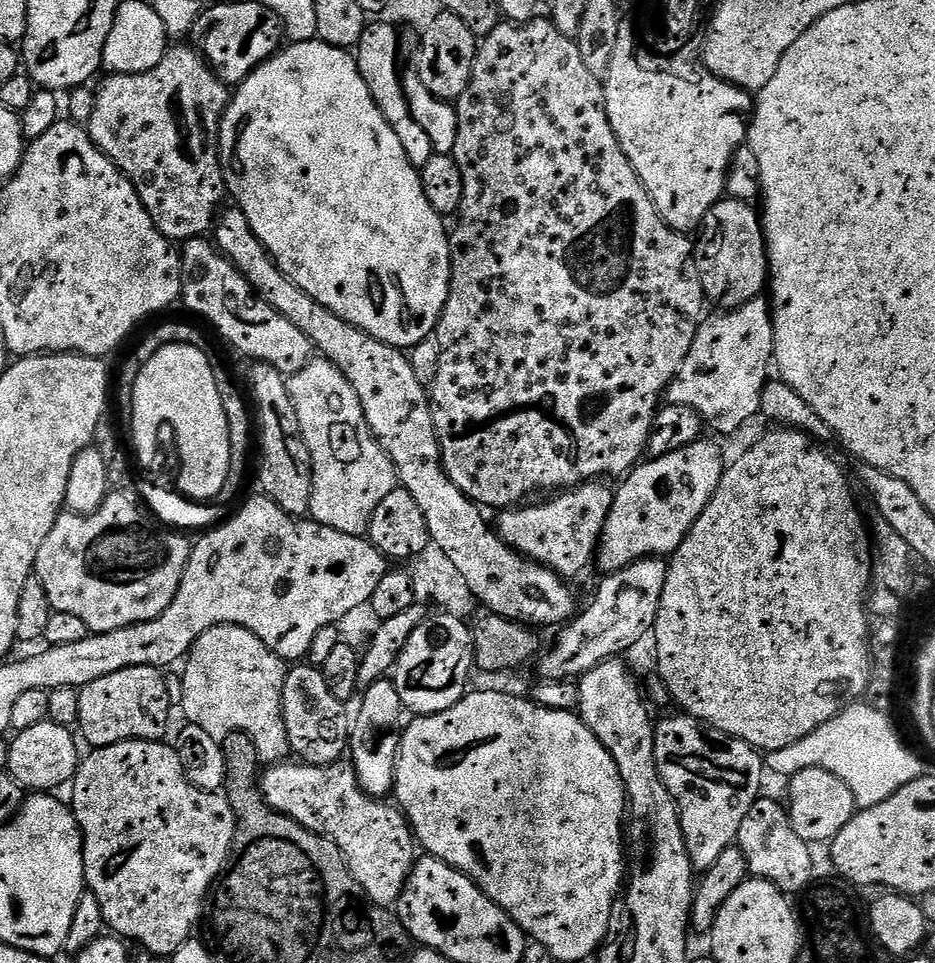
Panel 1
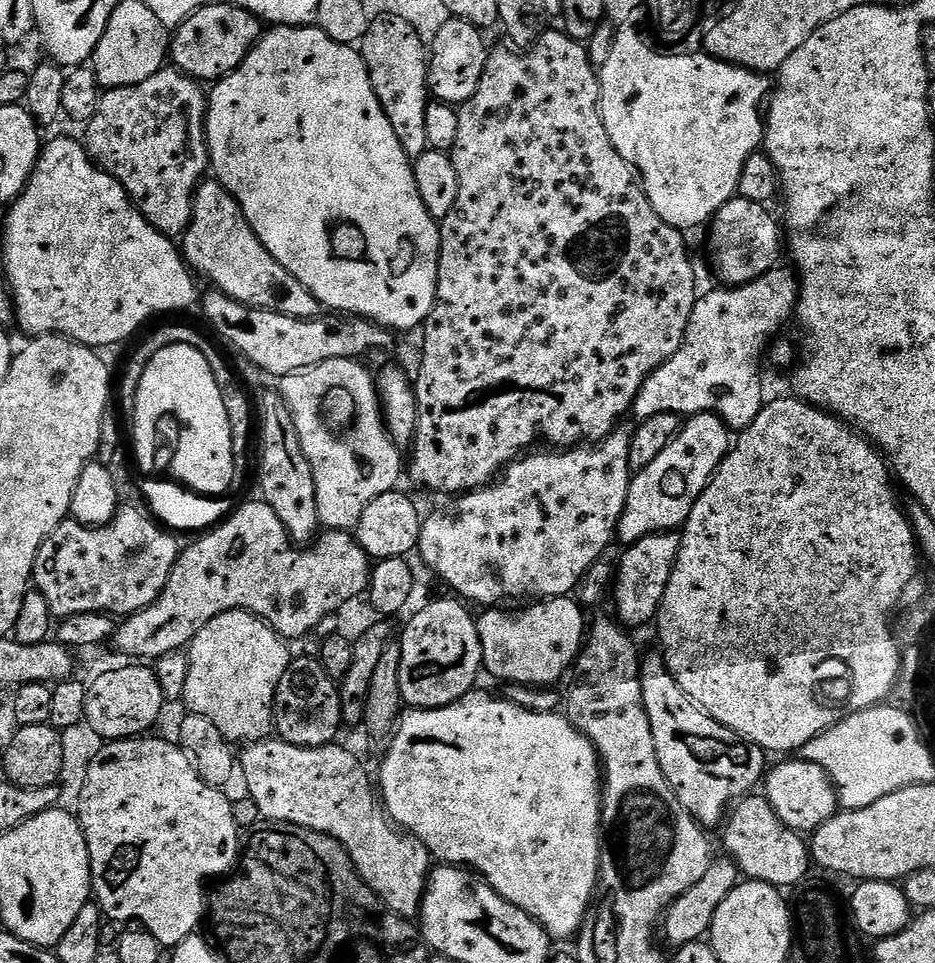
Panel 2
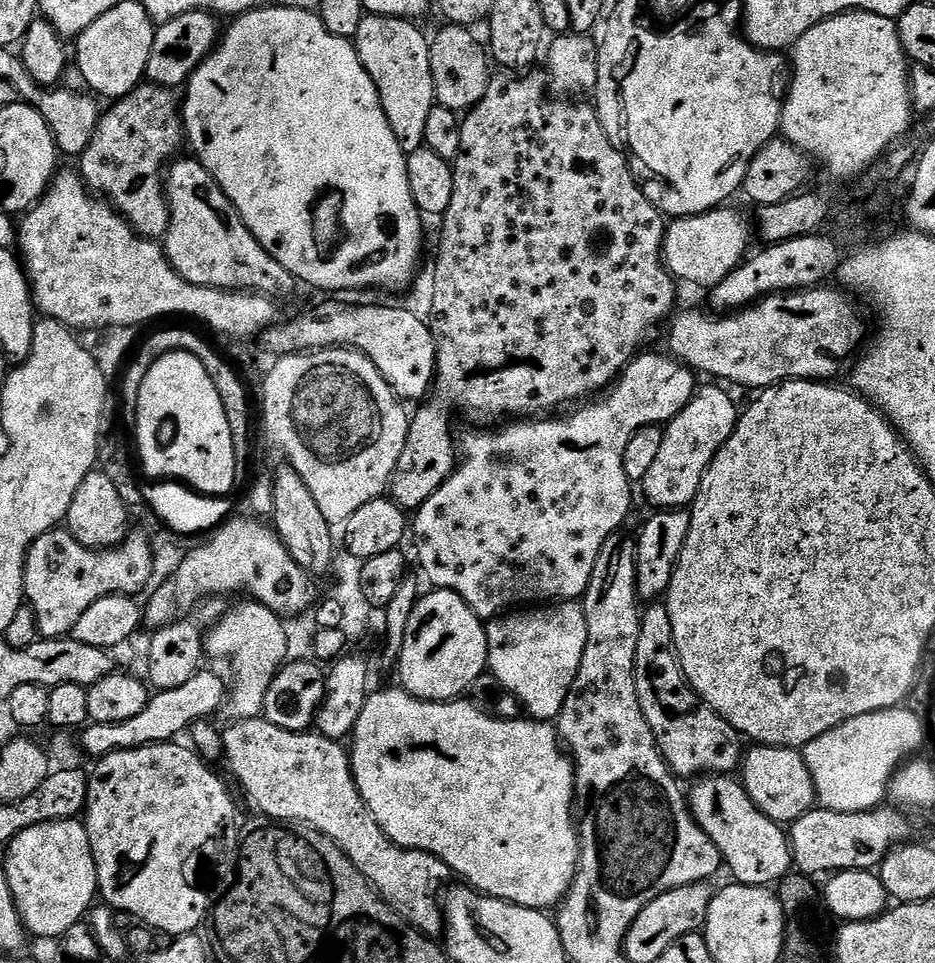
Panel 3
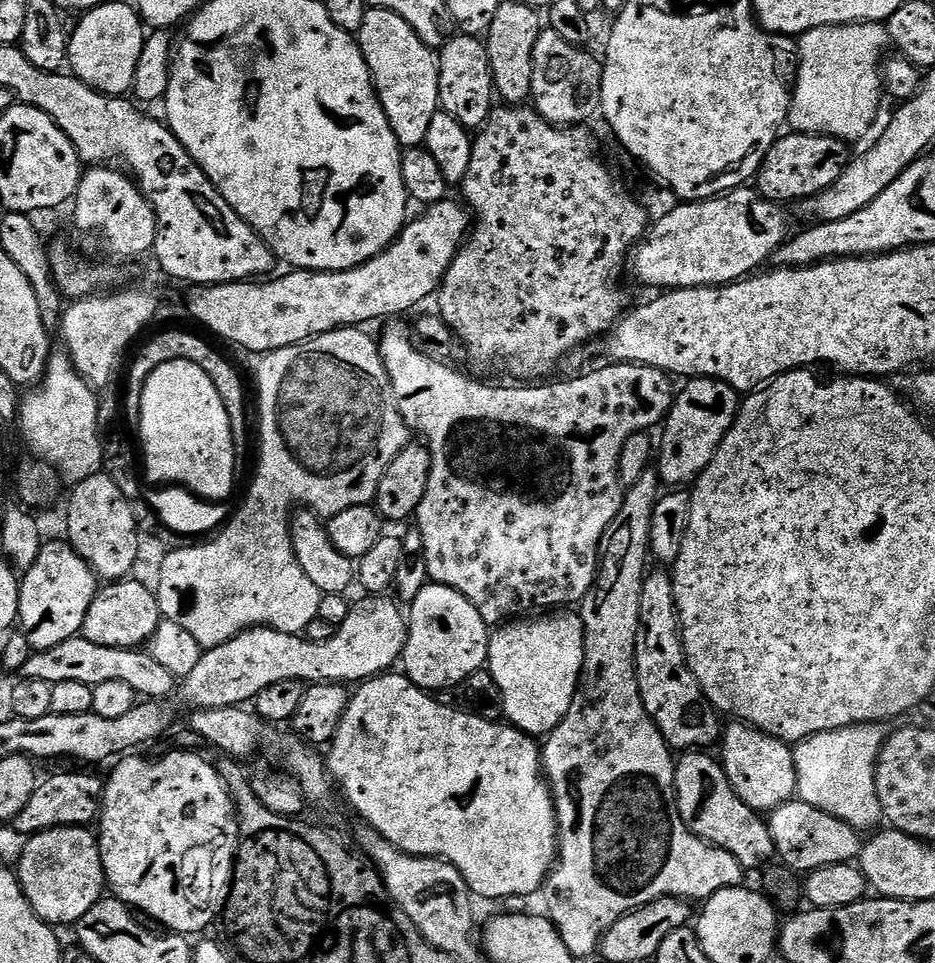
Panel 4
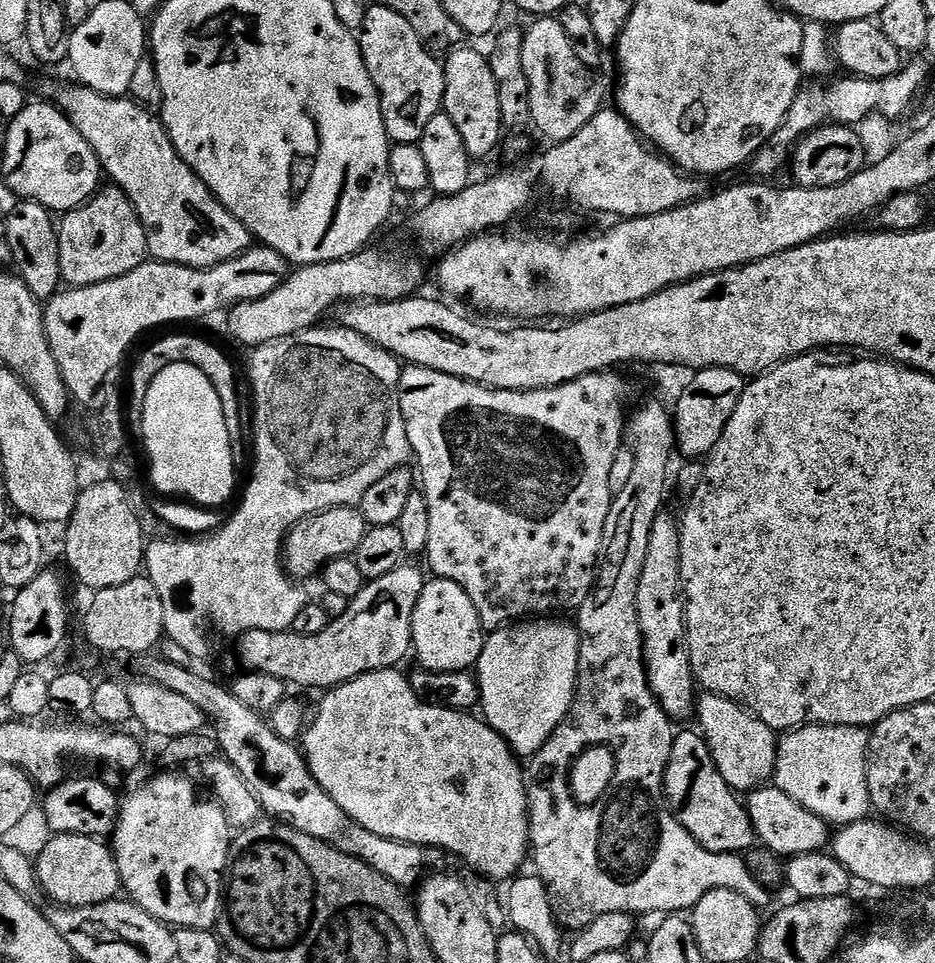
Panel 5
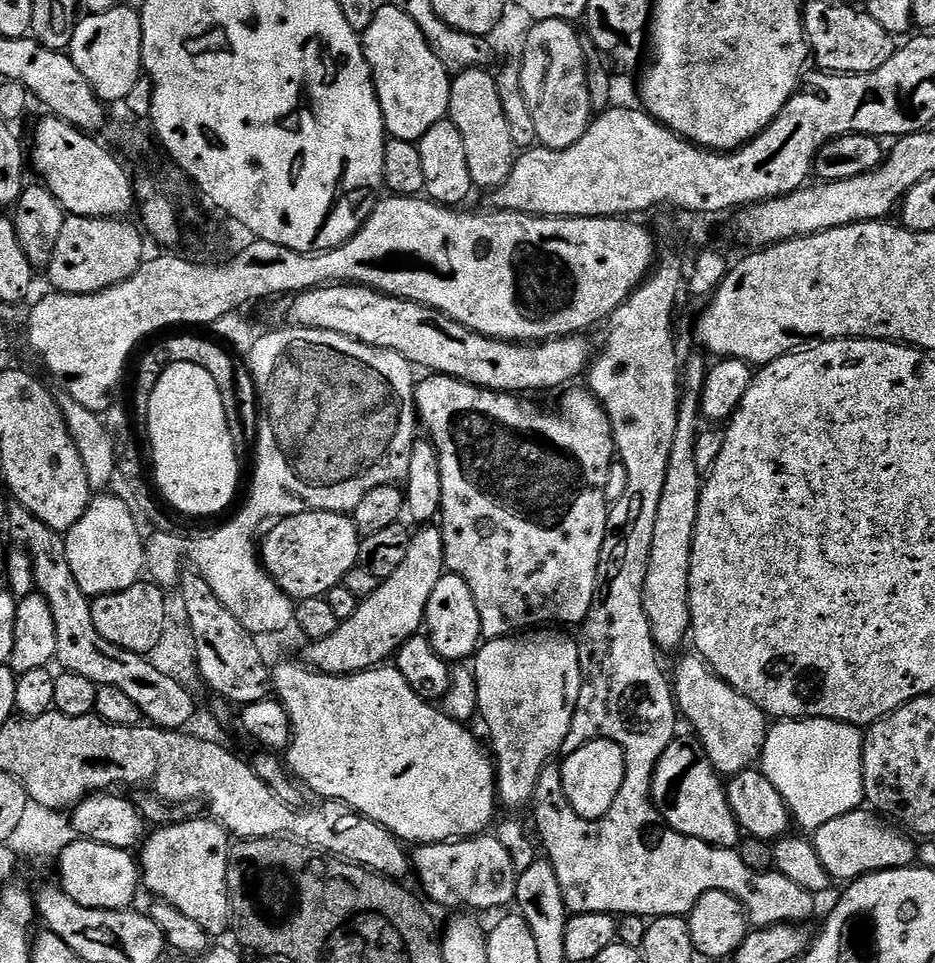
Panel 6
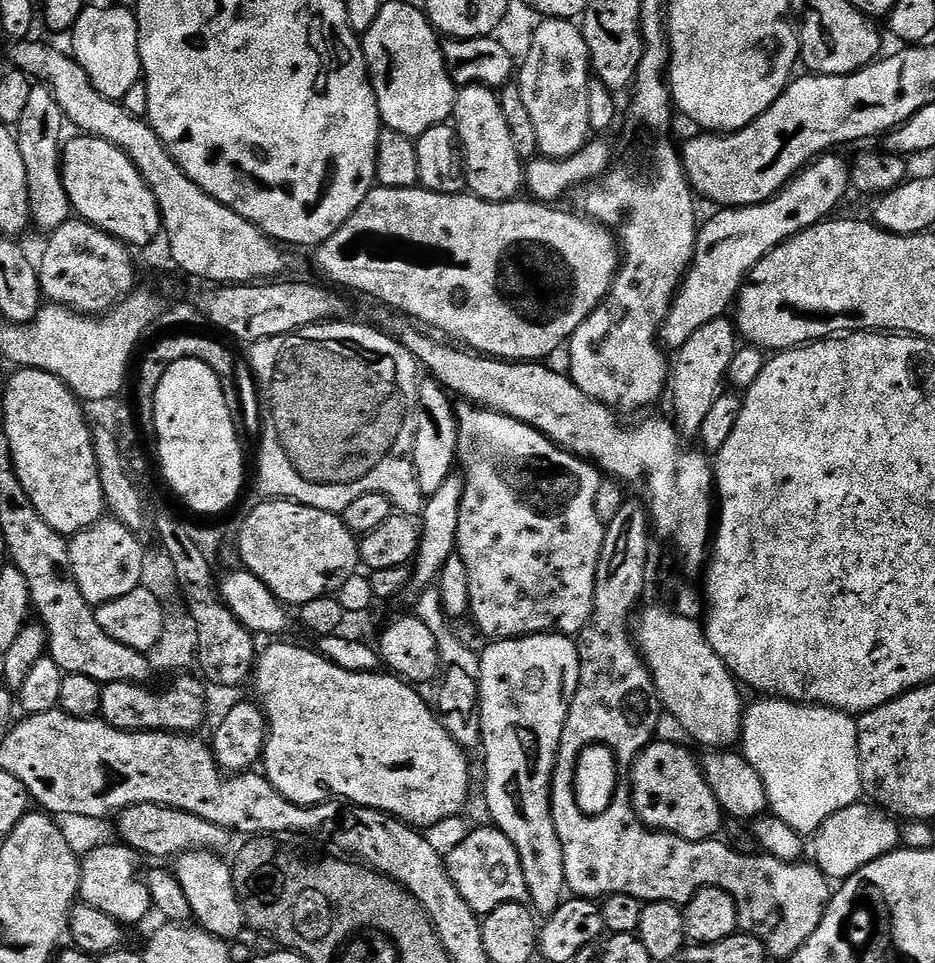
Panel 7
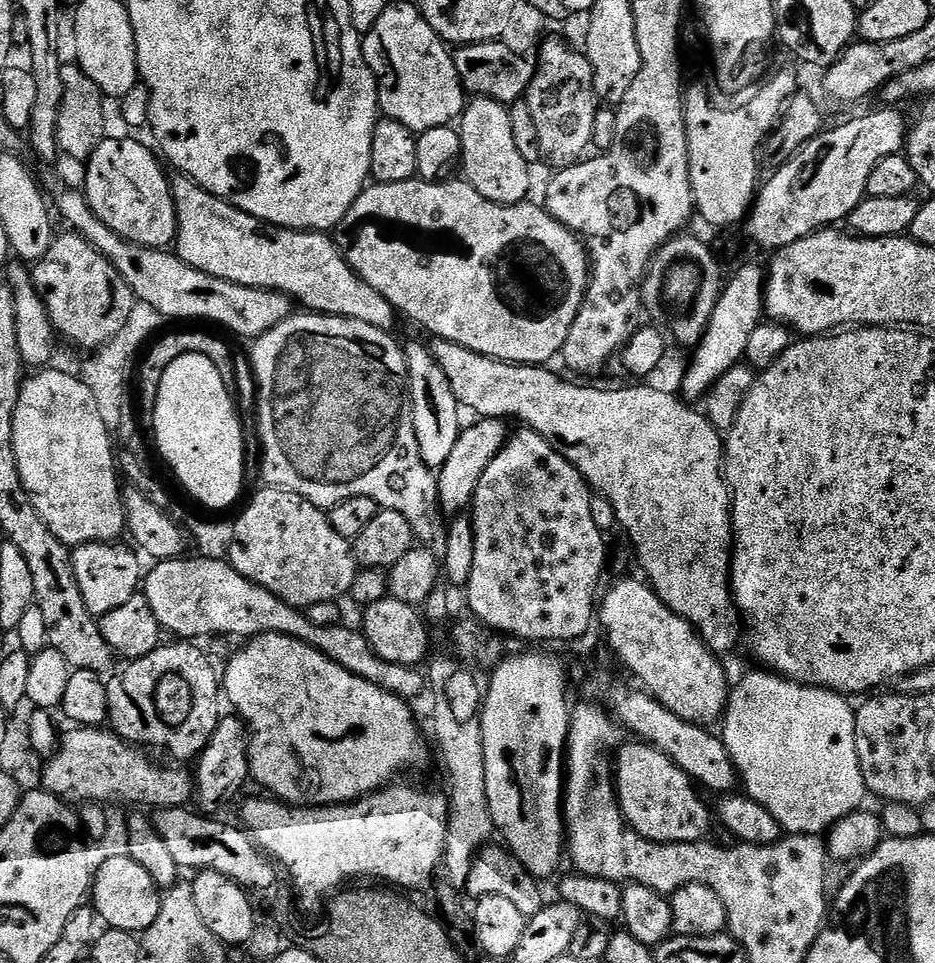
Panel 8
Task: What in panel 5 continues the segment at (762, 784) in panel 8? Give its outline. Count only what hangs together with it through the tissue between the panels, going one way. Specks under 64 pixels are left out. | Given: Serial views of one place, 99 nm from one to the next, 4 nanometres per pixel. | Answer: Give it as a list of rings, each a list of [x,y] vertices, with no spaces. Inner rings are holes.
[[[809,724],[805,727],[785,732],[778,740],[775,787],[782,789],[798,806],[818,814],[829,825],[843,826],[865,819],[873,811],[866,770],[868,769],[869,733],[862,728],[851,728],[841,724]]]

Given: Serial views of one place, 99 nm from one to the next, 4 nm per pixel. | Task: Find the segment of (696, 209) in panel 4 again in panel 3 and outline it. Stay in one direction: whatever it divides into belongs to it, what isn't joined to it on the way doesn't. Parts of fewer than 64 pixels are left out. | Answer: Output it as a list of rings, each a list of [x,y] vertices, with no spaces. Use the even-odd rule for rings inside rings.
[[[721,206],[697,216],[681,216],[667,225],[664,233],[664,265],[677,281],[689,280],[692,284],[701,284],[705,290],[711,290],[744,263],[750,252],[748,243],[752,240],[752,234],[754,238],[754,228],[751,223],[748,225],[742,213],[728,207],[732,206]]]

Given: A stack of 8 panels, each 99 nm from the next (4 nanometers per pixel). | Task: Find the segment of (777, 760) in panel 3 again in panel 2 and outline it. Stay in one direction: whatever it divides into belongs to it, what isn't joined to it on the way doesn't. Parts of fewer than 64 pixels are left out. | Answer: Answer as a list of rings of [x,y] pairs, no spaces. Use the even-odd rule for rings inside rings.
[[[796,758],[785,759],[788,760],[785,764],[776,764],[773,768],[771,765],[767,769],[762,792],[787,828],[793,832],[811,834],[823,826],[831,816],[836,815],[838,811],[836,789],[832,787],[828,775],[817,764],[803,758],[792,759]]]

